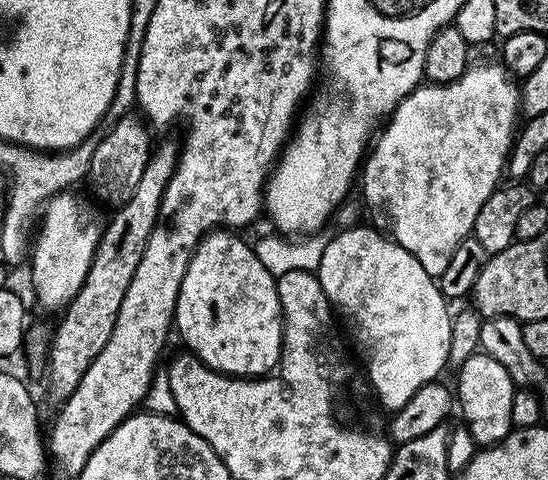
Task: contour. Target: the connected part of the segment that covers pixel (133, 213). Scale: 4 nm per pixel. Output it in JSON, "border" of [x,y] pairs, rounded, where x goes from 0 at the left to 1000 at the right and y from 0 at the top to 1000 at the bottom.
{"border":[[[299,292],[276,310],[266,354],[259,354],[259,371],[237,421],[203,444],[192,465],[190,485],[175,506],[172,538],[164,546],[164,563],[142,604],[142,613],[115,644],[109,677],[91,704],[91,723],[84,752],[84,785],[88,783],[88,825],[104,838],[126,833],[142,813],[142,796],[150,796],[150,779],[186,738],[186,721],[201,713],[201,696],[208,688],[208,671],[215,663],[215,646],[223,638],[223,621],[230,604],[237,604],[237,579],[245,579],[245,563],[252,563],[252,546],[259,546],[259,529],[266,529],[266,504],[274,504],[274,488],[285,469],[292,444],[296,404],[310,379],[321,352],[325,300],[314,292]]]}

